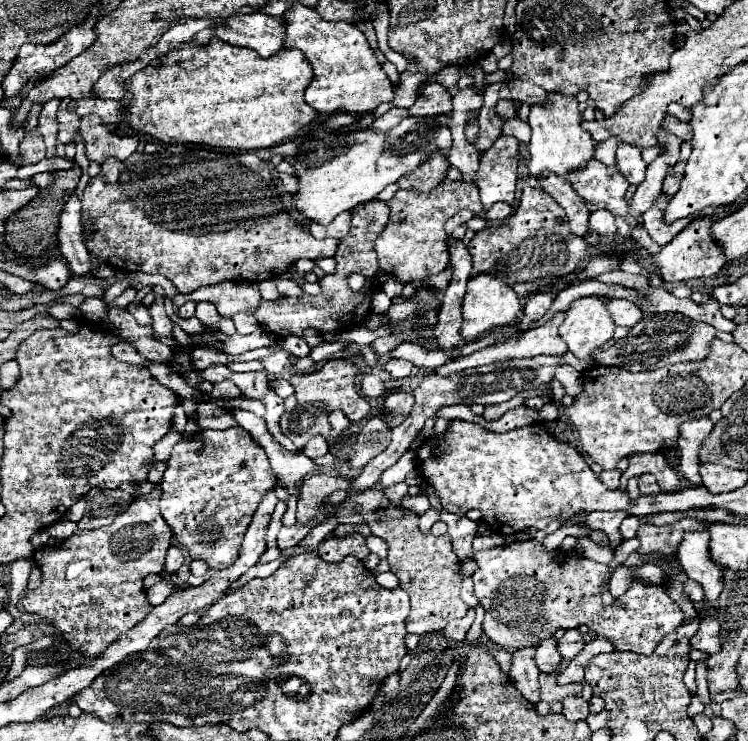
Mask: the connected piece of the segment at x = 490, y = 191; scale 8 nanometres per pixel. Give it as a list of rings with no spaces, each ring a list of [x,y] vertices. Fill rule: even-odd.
[[[501,135],[491,149],[481,157],[477,171],[477,187],[481,203],[489,209],[493,203],[503,201],[513,205],[517,185],[517,169],[520,143],[515,137]]]

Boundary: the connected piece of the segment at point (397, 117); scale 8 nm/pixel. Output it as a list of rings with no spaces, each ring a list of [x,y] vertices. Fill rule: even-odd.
[[[391,107],[385,115],[381,115],[381,117],[375,119],[375,131],[377,131],[377,133],[387,133],[387,131],[391,131],[401,119],[405,119],[407,115],[409,115],[407,109]]]

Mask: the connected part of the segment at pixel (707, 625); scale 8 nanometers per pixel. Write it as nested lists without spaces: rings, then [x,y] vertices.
[[[703,617],[699,631],[691,637],[691,645],[707,655],[721,651],[721,635],[719,635],[719,621],[715,617]]]

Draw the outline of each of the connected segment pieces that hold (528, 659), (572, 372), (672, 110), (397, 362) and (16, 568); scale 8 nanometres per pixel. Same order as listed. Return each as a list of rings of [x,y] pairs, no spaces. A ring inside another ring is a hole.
[[[533,647],[533,649],[515,649],[513,651],[513,665],[511,665],[511,671],[509,671],[509,677],[511,677],[513,685],[517,685],[519,693],[527,701],[531,701],[533,705],[537,705],[541,701],[539,683],[537,683],[539,669],[533,661],[535,649],[537,647]]]
[[[567,365],[555,372],[557,379],[564,387],[566,394],[576,397],[583,390],[583,374]]]
[[[669,103],[667,107],[667,113],[669,115],[675,115],[677,119],[681,119],[682,122],[689,122],[692,117],[692,111],[683,107],[683,105],[677,105],[677,103]]]
[[[389,359],[383,367],[389,373],[389,377],[393,377],[393,379],[401,379],[401,377],[407,377],[413,373],[413,363],[405,361],[405,359]]]
[[[21,559],[21,561],[15,561],[11,565],[11,585],[9,585],[9,597],[7,597],[7,603],[5,603],[5,609],[17,619],[19,615],[19,601],[21,601],[21,595],[25,593],[25,587],[27,587],[27,581],[29,581],[29,573],[31,573],[31,561],[29,559]]]

